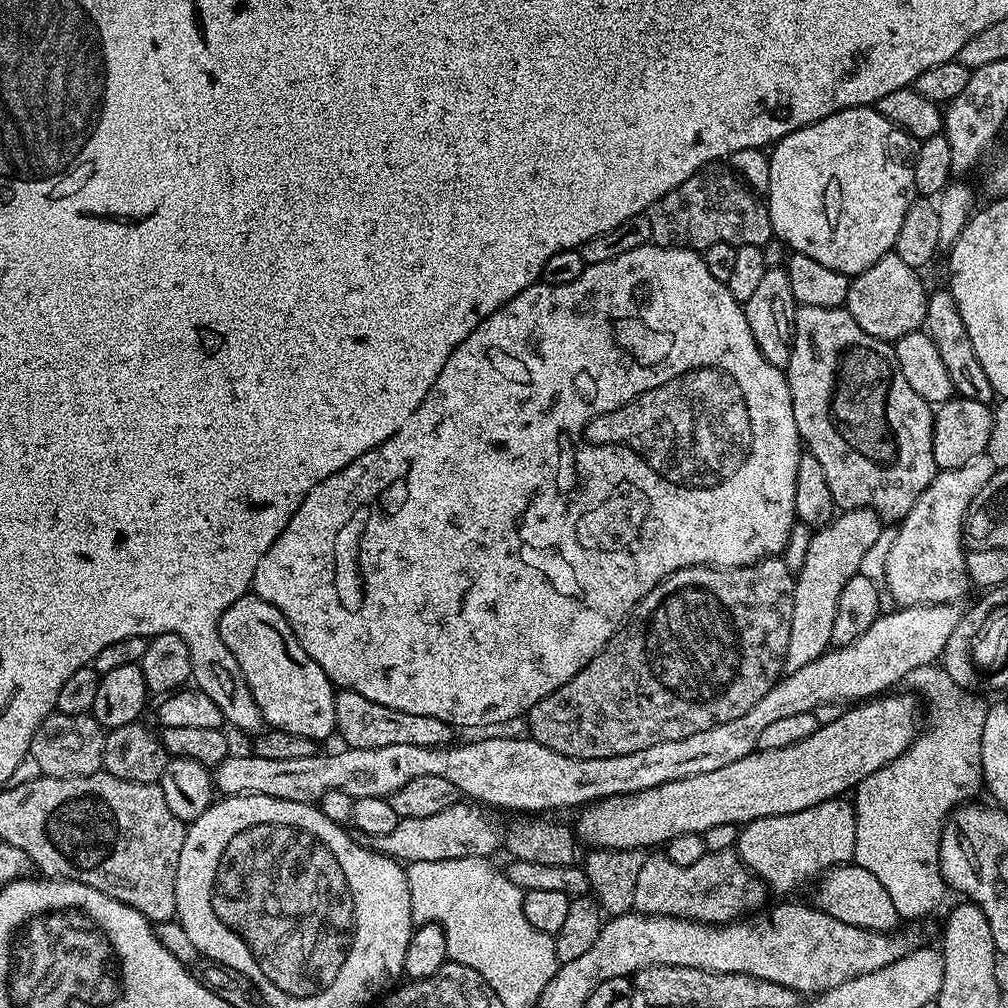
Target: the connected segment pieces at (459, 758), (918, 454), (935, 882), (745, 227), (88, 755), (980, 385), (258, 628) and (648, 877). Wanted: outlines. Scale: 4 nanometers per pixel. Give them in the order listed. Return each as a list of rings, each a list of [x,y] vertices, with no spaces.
[[[963,603],[954,604],[915,604],[909,608],[900,606],[897,612],[885,611],[876,617],[876,621],[854,642],[833,647],[823,652],[810,666],[802,666],[802,670],[794,670],[781,675],[769,692],[762,694],[742,718],[734,718],[730,722],[722,722],[718,726],[710,726],[710,730],[698,730],[698,734],[690,734],[686,738],[674,738],[670,742],[658,742],[658,746],[646,746],[646,750],[634,750],[634,754],[618,754],[614,758],[570,758],[566,754],[558,754],[531,738],[515,740],[512,736],[488,736],[485,740],[476,740],[473,744],[455,746],[437,746],[423,748],[422,746],[382,746],[362,750],[361,748],[345,747],[344,752],[336,752],[333,756],[317,754],[310,758],[275,759],[262,758],[255,754],[236,756],[230,754],[214,769],[214,788],[224,796],[269,796],[282,798],[286,802],[302,802],[316,804],[328,790],[340,790],[352,797],[383,796],[394,794],[410,782],[410,778],[420,778],[426,774],[438,774],[454,782],[454,786],[465,797],[479,802],[481,805],[494,804],[498,808],[509,808],[516,814],[552,814],[555,808],[579,809],[587,806],[593,800],[605,800],[611,796],[625,796],[642,790],[650,790],[654,786],[662,786],[666,782],[674,782],[682,778],[694,778],[694,774],[710,774],[710,770],[722,770],[722,766],[730,766],[730,762],[738,762],[738,758],[746,758],[746,754],[757,751],[756,743],[763,728],[772,725],[778,718],[791,718],[794,714],[816,712],[823,704],[836,704],[839,700],[848,702],[864,702],[869,698],[879,697],[887,693],[895,684],[899,685],[918,666],[936,664],[943,657],[946,642],[950,642],[950,634],[954,634],[954,626],[964,618],[966,611]]]
[[[801,304],[796,309],[796,321],[794,322],[794,331],[792,331],[792,349],[790,350],[790,362],[786,369],[786,375],[790,386],[790,398],[794,406],[794,422],[798,426],[798,434],[803,447],[812,452],[814,458],[818,458],[818,463],[822,465],[822,470],[826,474],[826,482],[830,486],[830,494],[834,498],[837,509],[871,508],[872,511],[879,514],[881,521],[899,522],[903,520],[906,514],[910,514],[914,502],[918,502],[918,498],[924,493],[926,486],[930,486],[938,469],[934,462],[934,450],[932,449],[933,405],[918,398],[918,394],[914,394],[914,389],[906,383],[902,370],[898,370],[895,347],[889,341],[879,340],[866,334],[866,330],[862,330],[862,326],[858,326],[858,322],[854,322],[847,307],[827,308],[826,306]]]
[[[913,744],[905,750],[904,755],[874,770],[874,774],[870,774],[854,789],[858,833],[854,842],[855,863],[870,870],[870,874],[874,874],[874,878],[886,886],[886,894],[890,894],[890,902],[894,902],[897,917],[904,918],[905,915],[910,922],[919,921],[919,916],[930,915],[946,893],[946,885],[940,873],[940,835],[953,811],[969,803],[968,799],[956,794],[940,792],[940,784],[932,784],[932,778],[918,770],[918,757],[921,754],[921,747]]]
[[[720,162],[690,174],[682,186],[654,201],[646,215],[650,218],[651,243],[663,248],[703,250],[718,242],[762,248],[773,237],[767,203],[731,167]]]
[[[62,714],[48,716],[38,726],[32,739],[31,763],[40,767],[45,776],[89,776],[101,771],[105,729],[90,714]]]
[[[941,286],[937,292],[929,291],[923,331],[927,332],[934,342],[934,347],[942,358],[942,366],[946,366],[946,374],[950,374],[953,393],[970,398],[974,402],[991,405],[994,393],[990,378],[986,378],[986,370],[982,370],[982,362],[978,362],[978,354],[974,354],[966,322],[962,322],[962,314],[958,314],[958,302],[954,302],[954,294],[947,287]]]
[[[249,594],[238,598],[238,602],[231,604],[220,619],[220,637],[222,642],[238,658],[242,674],[250,686],[250,694],[264,715],[264,723],[269,729],[286,730],[290,734],[302,734],[302,738],[310,738],[323,742],[328,735],[336,732],[336,719],[334,718],[334,702],[336,692],[332,679],[302,650],[290,622],[270,602],[262,597]]]
[[[667,854],[649,855],[642,862],[638,882],[634,882],[635,911],[650,916],[679,916],[682,920],[698,920],[702,924],[726,924],[743,917],[740,915],[747,908],[756,908],[763,902],[766,893],[763,880],[753,879],[752,888],[740,896],[741,869],[735,863],[708,863],[674,866]]]

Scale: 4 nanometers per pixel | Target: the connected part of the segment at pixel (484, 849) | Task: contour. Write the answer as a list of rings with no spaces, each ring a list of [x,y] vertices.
[[[459,800],[449,809],[429,817],[401,819],[389,834],[370,835],[365,837],[364,842],[372,851],[391,856],[404,864],[462,857],[488,858],[495,852],[499,842],[501,845],[502,838],[501,835],[499,838],[493,822],[482,811],[481,807],[473,803]]]

